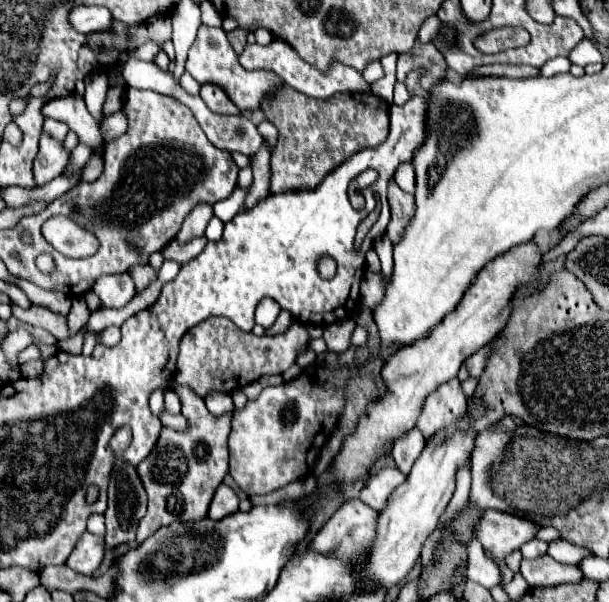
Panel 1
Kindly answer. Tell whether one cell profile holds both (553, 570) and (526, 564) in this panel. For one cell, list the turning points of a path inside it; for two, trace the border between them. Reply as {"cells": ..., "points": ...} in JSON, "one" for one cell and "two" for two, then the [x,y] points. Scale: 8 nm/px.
{"cells":"one","points":[[540,564]]}

